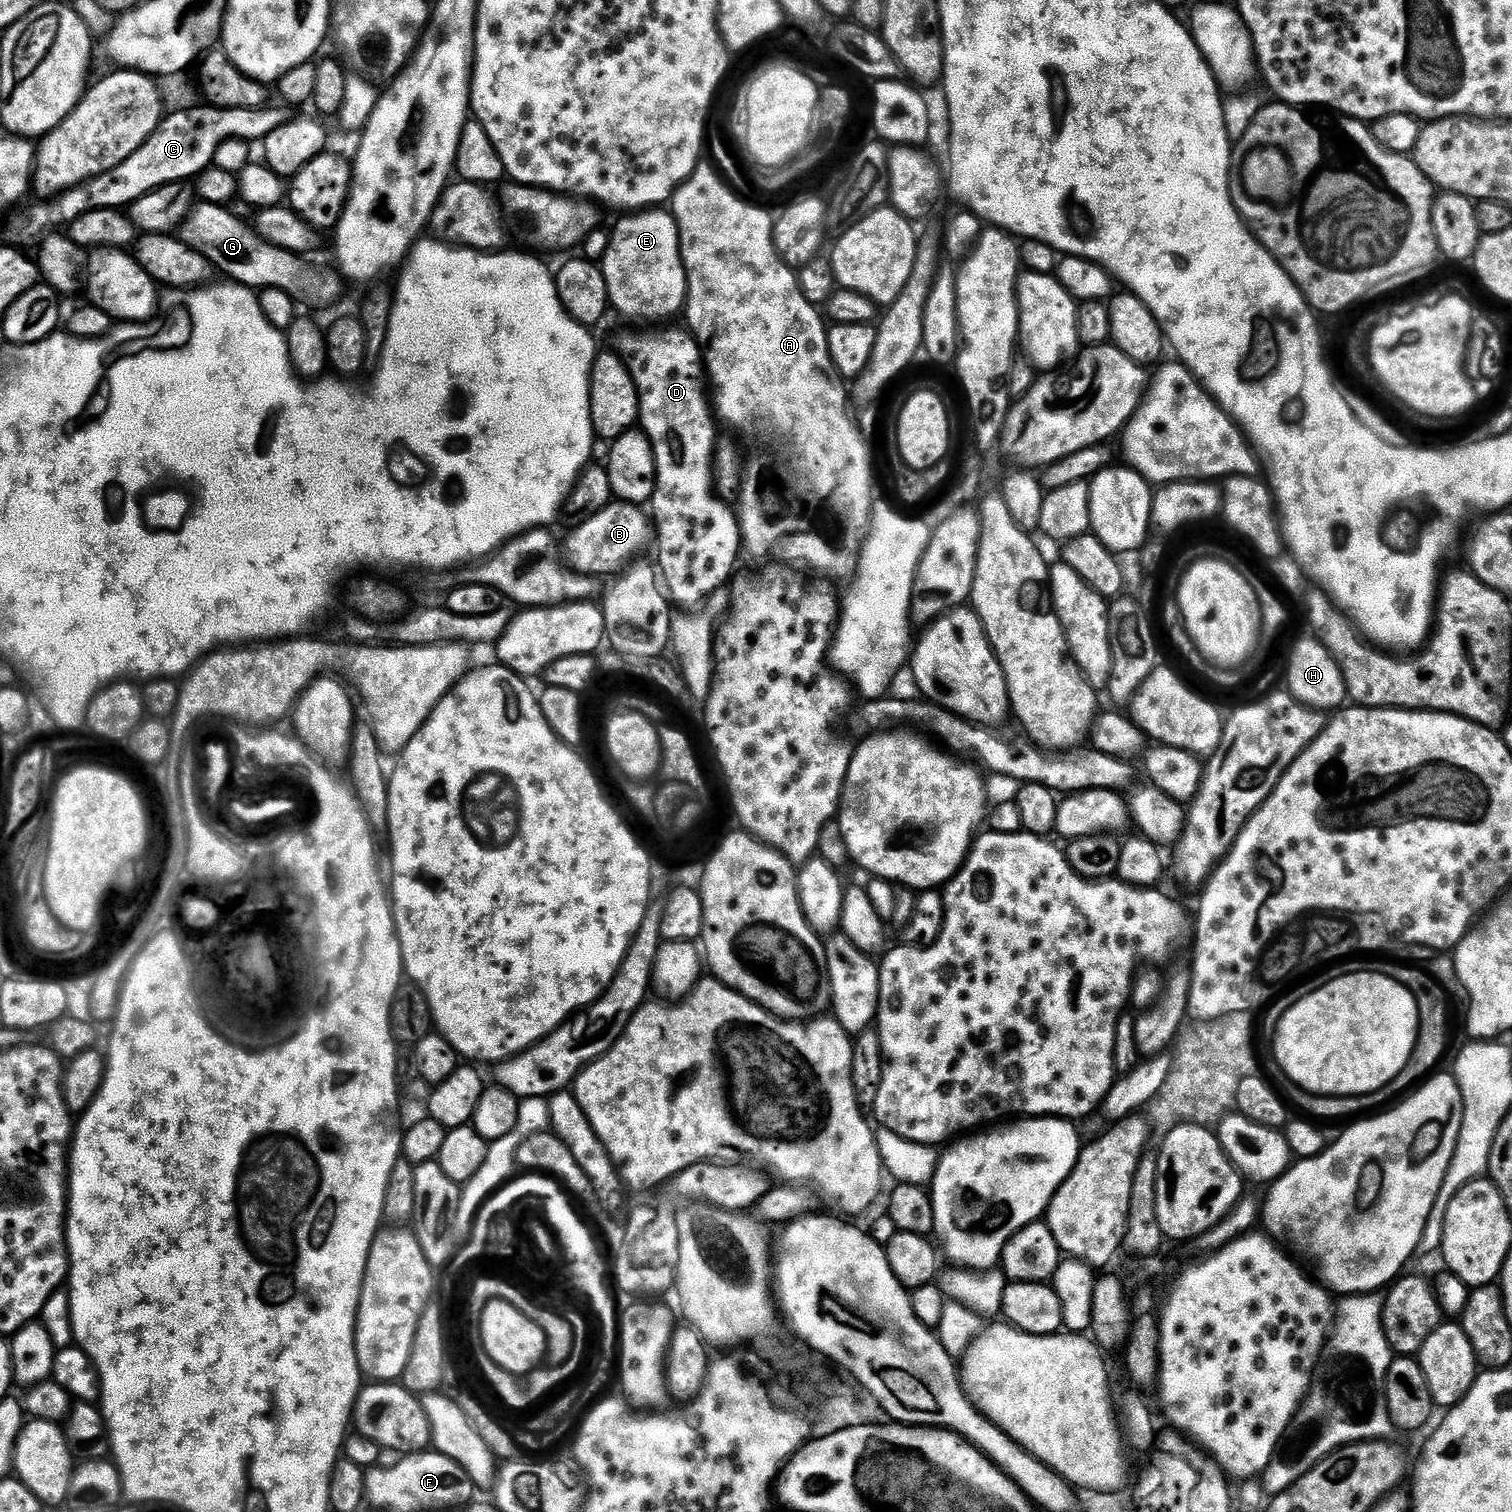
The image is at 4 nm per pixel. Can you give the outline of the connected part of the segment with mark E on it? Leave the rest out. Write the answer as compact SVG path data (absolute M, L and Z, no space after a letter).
M636 210L625 216L628 216L625 220L617 222L616 229L611 229L608 248L602 257L609 305L624 316L642 320L662 320L666 316L676 316L679 312L681 315L688 303L688 279L684 259L680 256L680 227L676 219L668 210Z

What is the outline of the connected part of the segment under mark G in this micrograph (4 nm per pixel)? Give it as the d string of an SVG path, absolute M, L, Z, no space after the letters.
M197 203L178 229L178 236L184 244L204 256L215 271L217 268L228 275L225 277L229 281L245 284L253 290L286 290L293 300L312 308L328 308L343 294L345 281L339 271L315 268L304 261L307 259L303 255L267 244L249 221L247 224L228 211L232 210L218 204Z

